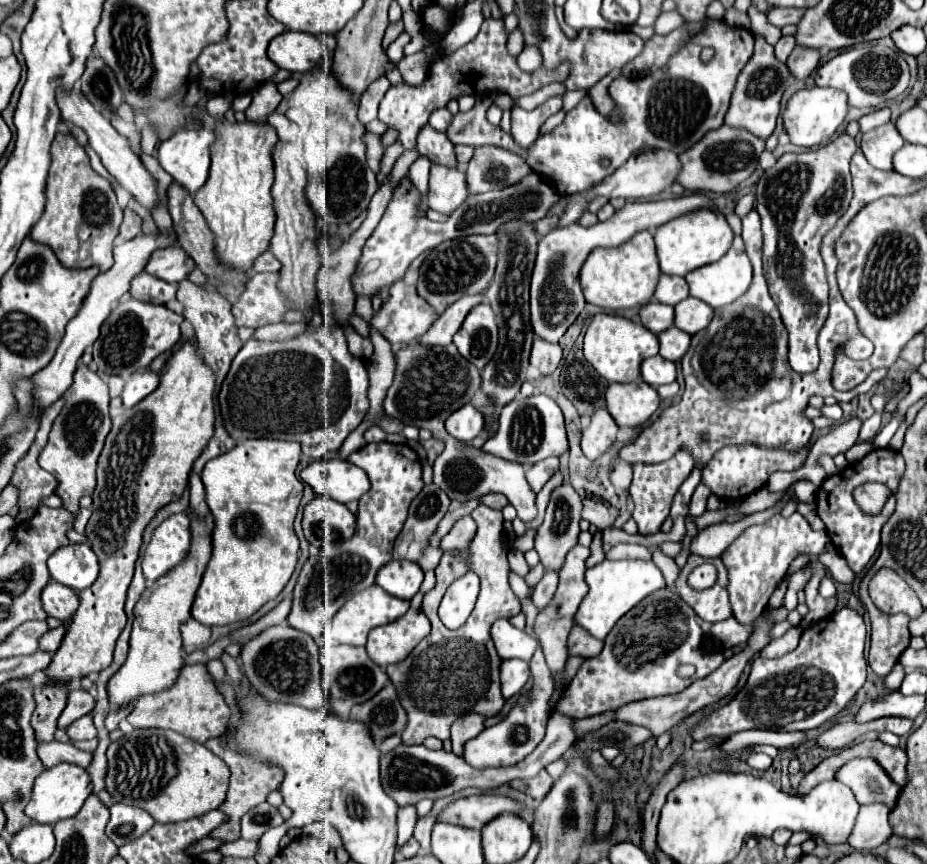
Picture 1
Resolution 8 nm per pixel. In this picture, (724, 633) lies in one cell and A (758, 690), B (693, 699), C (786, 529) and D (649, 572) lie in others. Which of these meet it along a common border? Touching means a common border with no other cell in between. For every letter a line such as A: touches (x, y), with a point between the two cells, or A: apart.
A: apart
B: touches (750, 633)
C: touches (741, 622)
D: apart

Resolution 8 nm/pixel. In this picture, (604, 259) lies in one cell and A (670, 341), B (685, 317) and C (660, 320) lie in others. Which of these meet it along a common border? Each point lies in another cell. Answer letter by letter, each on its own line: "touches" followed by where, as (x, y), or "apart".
A: apart
B: apart
C: touches (645, 304)

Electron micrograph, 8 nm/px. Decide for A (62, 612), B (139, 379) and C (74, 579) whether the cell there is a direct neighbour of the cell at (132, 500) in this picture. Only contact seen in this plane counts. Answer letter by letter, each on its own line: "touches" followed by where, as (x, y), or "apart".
A: touches (76, 609)
B: touches (147, 396)
C: touches (98, 566)

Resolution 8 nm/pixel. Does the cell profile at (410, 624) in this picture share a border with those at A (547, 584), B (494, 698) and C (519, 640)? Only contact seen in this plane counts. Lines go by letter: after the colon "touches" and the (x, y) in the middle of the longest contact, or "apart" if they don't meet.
A: apart
B: touches (419, 642)
C: apart

